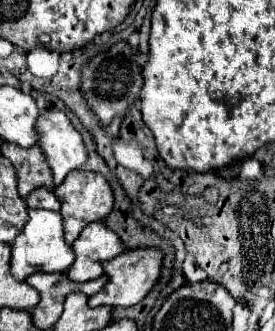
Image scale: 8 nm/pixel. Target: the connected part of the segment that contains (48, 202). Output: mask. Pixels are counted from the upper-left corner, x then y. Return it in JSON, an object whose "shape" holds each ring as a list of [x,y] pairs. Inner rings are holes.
{"shape":[[[38,187],[28,193],[26,205],[30,209],[50,209],[50,211],[60,211],[60,203],[54,197],[54,193],[46,191],[46,187]]]}

